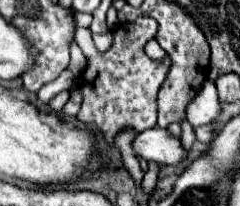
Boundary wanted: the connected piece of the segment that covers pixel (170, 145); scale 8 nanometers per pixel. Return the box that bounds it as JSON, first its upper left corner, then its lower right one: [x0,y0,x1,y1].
[132,127,186,165]

